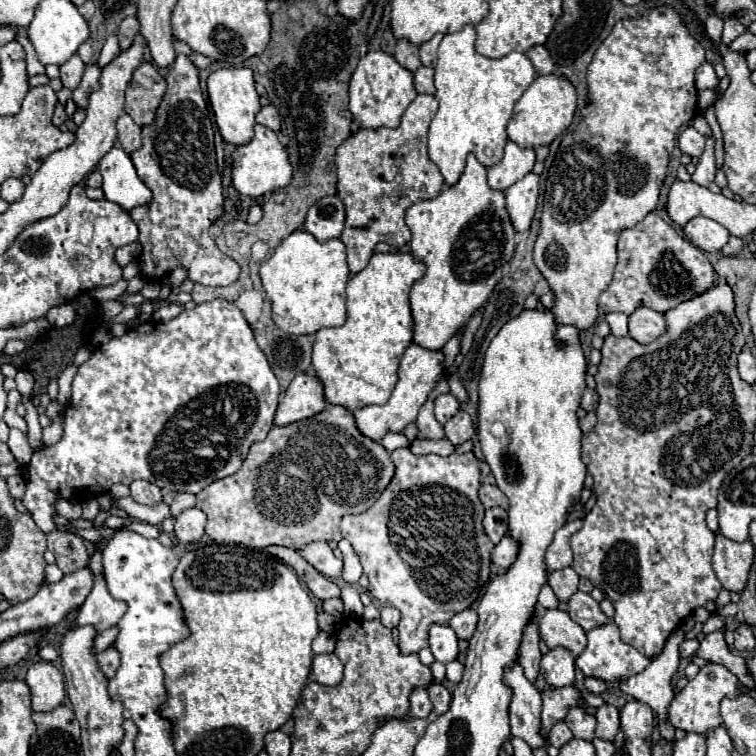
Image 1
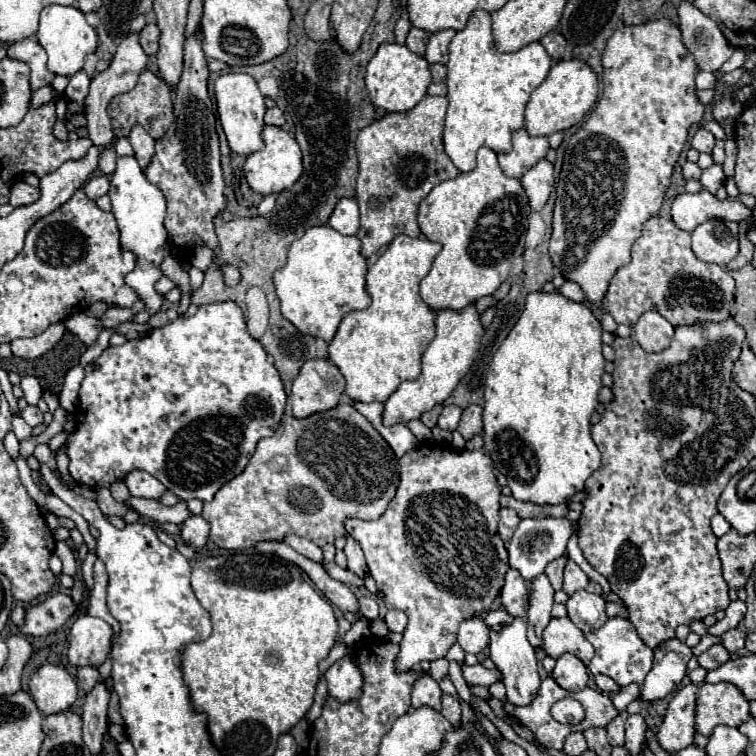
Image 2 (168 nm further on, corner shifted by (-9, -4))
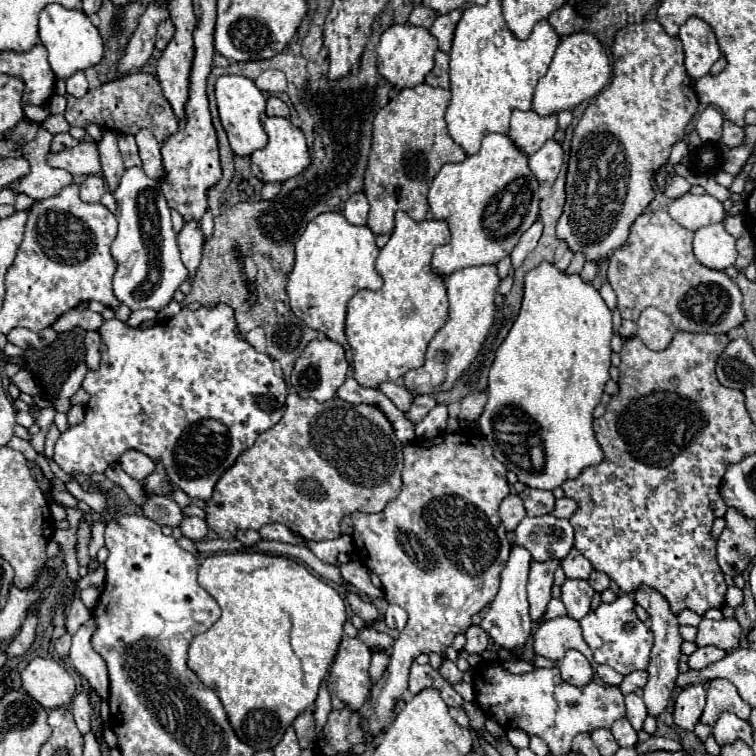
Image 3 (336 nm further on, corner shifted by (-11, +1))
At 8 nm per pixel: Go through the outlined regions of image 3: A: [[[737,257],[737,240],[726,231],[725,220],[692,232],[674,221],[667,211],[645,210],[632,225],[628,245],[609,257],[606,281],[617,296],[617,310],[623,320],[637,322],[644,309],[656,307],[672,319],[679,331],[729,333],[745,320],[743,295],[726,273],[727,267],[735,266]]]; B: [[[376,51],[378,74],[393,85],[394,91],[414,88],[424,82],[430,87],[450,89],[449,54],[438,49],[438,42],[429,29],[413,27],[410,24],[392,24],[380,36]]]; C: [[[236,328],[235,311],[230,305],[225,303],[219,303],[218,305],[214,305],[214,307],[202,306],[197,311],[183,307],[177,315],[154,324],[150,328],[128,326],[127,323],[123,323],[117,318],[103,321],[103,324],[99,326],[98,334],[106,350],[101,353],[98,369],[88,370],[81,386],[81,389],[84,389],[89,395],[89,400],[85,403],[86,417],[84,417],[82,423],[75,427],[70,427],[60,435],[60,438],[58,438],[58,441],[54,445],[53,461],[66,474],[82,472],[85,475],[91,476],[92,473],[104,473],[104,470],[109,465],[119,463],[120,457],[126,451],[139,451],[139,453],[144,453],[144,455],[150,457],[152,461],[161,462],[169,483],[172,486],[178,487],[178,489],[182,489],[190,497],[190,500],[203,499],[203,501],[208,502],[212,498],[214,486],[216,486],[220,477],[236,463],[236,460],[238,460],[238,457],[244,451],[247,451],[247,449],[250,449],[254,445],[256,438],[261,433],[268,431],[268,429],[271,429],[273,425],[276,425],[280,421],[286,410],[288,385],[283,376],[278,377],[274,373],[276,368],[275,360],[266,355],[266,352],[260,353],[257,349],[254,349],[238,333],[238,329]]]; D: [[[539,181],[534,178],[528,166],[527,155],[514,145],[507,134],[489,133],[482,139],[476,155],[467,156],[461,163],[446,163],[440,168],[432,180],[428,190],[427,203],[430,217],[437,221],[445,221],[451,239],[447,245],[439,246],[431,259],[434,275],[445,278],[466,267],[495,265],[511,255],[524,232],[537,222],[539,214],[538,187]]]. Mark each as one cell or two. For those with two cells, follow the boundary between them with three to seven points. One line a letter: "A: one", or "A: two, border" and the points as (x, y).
A: two, border (693, 232), (693, 254), (705, 266), (725, 270)
B: two, border (439, 50), (434, 55), (434, 63), (427, 73), (425, 81)
C: one
D: one

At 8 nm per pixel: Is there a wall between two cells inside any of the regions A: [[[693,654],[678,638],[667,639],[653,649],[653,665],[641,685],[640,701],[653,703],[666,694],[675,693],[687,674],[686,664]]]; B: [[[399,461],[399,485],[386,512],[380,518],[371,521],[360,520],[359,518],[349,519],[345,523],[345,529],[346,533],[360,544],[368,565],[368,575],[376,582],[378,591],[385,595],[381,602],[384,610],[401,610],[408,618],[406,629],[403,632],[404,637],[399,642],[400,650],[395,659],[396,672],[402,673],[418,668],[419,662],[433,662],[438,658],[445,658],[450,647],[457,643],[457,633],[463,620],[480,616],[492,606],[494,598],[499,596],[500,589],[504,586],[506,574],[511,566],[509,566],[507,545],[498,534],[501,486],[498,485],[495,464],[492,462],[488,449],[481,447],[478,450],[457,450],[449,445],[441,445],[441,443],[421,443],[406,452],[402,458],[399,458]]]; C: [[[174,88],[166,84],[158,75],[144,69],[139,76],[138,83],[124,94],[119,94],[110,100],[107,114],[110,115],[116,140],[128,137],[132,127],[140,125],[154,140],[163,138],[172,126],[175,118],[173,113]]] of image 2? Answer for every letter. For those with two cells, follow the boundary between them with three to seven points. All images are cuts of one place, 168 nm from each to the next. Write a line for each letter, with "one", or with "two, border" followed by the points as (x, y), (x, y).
A: one
B: one
C: one

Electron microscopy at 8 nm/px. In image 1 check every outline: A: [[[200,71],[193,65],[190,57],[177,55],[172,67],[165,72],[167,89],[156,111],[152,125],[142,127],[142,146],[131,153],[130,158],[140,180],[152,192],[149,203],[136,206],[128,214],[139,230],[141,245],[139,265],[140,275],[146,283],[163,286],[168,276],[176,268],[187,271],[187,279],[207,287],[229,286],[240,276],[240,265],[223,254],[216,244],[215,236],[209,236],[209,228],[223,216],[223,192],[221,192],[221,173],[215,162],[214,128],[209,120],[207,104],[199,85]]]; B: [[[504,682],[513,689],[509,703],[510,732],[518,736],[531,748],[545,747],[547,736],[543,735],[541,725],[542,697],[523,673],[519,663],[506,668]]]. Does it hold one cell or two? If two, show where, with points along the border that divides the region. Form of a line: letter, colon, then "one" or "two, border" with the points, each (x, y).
A: one
B: one

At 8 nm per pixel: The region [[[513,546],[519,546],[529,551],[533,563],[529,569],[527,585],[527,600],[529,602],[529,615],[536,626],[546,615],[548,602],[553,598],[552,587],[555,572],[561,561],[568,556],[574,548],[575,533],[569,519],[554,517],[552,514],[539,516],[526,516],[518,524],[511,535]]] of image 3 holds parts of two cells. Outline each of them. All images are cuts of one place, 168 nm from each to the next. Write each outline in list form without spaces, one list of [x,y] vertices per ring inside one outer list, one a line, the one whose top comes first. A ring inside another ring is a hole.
[[[552,514],[526,516],[511,535],[513,546],[529,551],[533,562],[549,560],[563,561],[574,548],[575,533],[569,519],[554,517]]]
[[[554,559],[531,563],[527,585],[527,600],[529,602],[529,615],[535,626],[544,620],[548,602],[553,598],[553,580],[555,580],[555,572],[560,563],[560,561]]]

